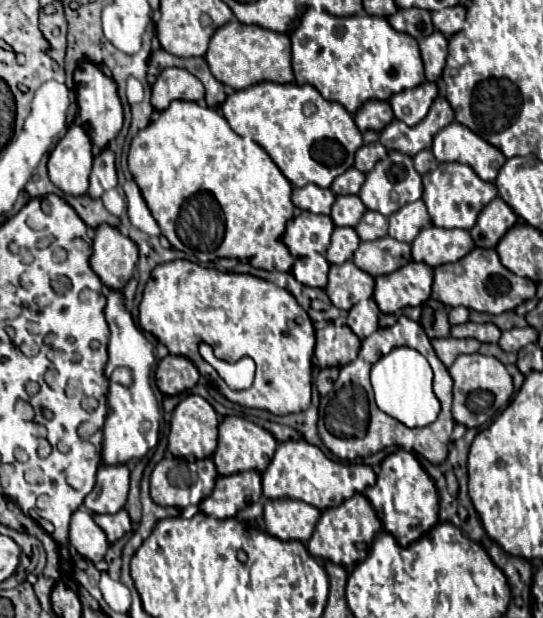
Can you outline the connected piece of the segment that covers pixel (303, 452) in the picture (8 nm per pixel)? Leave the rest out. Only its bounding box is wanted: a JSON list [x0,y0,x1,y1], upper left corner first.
[261,439,375,511]

